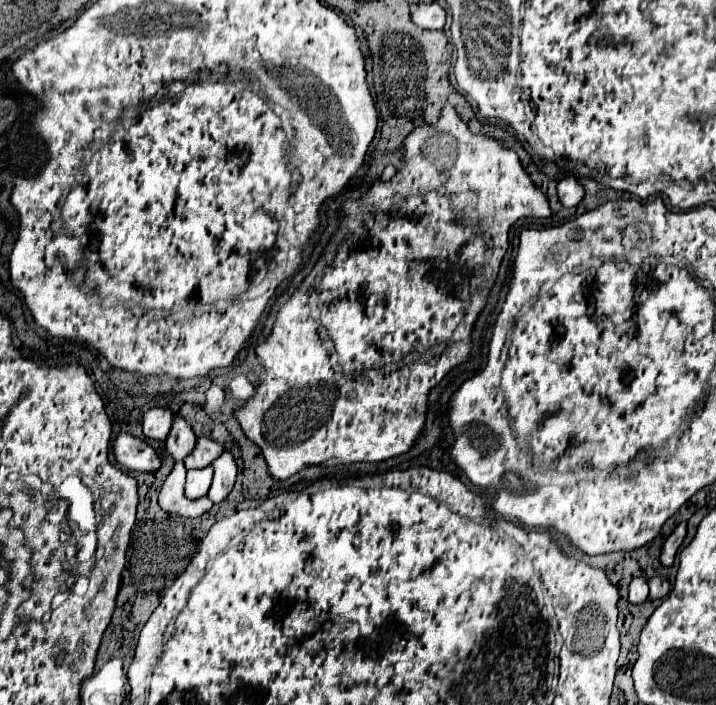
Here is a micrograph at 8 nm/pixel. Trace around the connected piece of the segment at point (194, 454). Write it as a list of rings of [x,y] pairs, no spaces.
[[[201,436],[201,438],[197,438],[195,448],[183,460],[183,464],[185,464],[185,468],[205,468],[211,464],[213,456],[219,456],[219,452],[223,452],[221,444],[217,444],[215,440],[207,438],[207,436]]]

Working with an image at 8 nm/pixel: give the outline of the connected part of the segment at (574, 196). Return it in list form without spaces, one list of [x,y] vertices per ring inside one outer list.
[[[565,176],[563,180],[559,180],[557,192],[559,192],[561,204],[567,208],[575,208],[583,200],[583,194],[585,194],[583,186],[579,184],[579,180],[575,176]]]

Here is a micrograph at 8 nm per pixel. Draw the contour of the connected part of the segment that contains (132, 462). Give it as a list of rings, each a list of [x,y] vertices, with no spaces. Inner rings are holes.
[[[119,432],[113,442],[113,454],[123,470],[155,472],[161,466],[159,454],[145,442],[127,432]]]

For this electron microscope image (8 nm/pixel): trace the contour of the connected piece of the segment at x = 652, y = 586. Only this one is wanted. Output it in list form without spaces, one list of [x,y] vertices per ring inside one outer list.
[[[653,576],[653,578],[649,580],[649,600],[663,598],[663,596],[667,596],[667,592],[669,592],[669,580],[667,580],[667,578]]]

